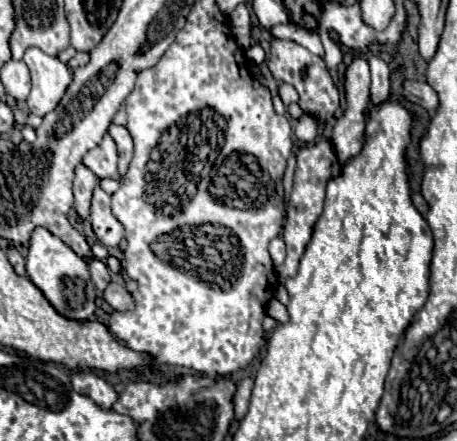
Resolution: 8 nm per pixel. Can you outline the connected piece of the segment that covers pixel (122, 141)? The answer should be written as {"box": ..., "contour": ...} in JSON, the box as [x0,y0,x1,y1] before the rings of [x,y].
{"box":[109,125,133,177],"contour":[[[111,125],[109,127],[109,135],[115,139],[117,149],[119,149],[119,175],[123,177],[127,173],[127,167],[131,163],[131,155],[133,155],[133,139],[129,135],[129,131],[125,127],[119,125]]]}

